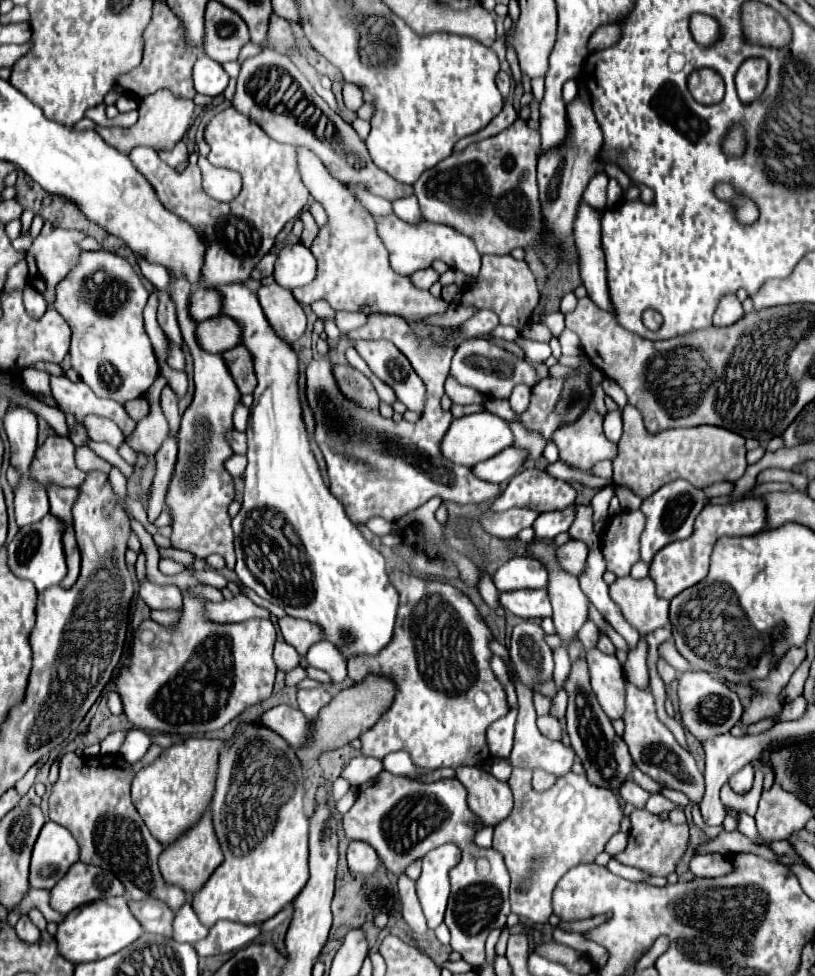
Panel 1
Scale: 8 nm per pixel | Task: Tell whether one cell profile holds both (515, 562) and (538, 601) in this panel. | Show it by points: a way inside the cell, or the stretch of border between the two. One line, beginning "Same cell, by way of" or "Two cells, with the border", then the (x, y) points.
Two cells, with the border (499, 593), (522, 589), (546, 588)

